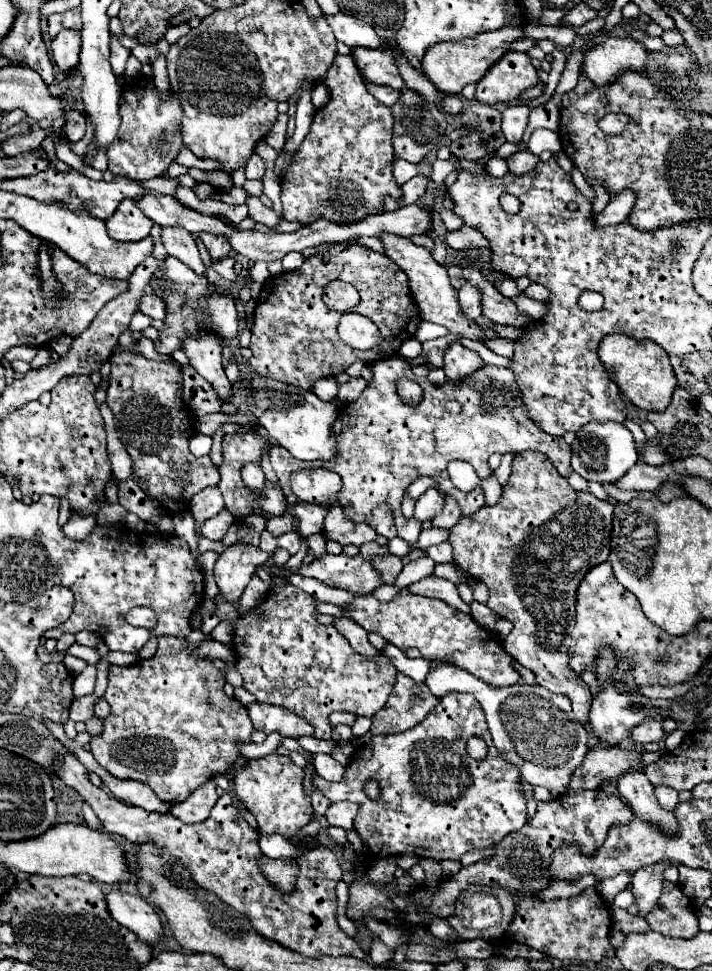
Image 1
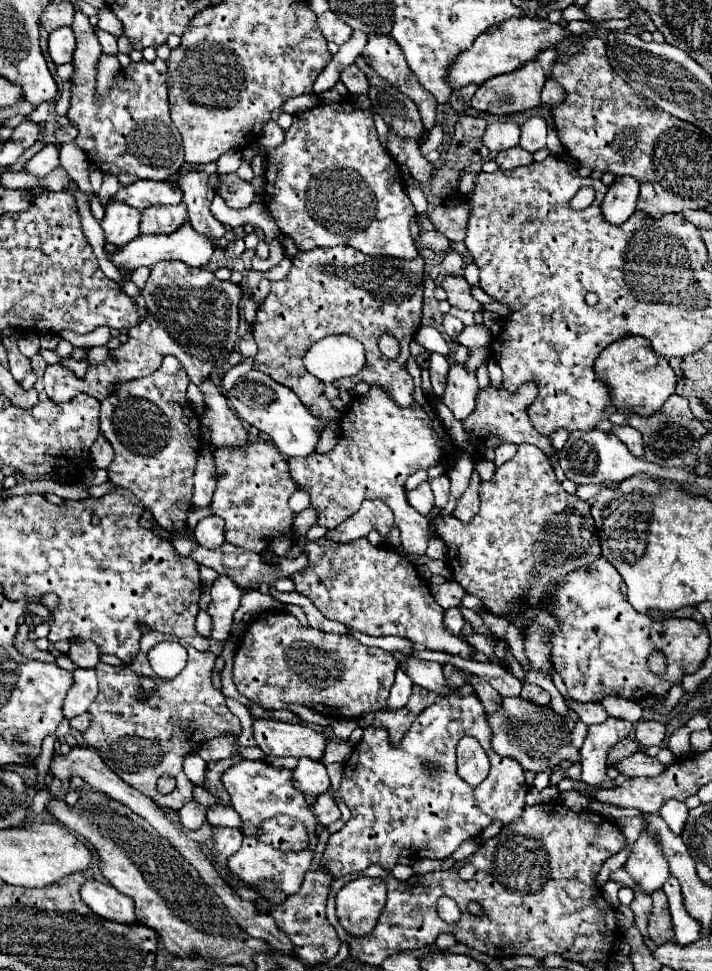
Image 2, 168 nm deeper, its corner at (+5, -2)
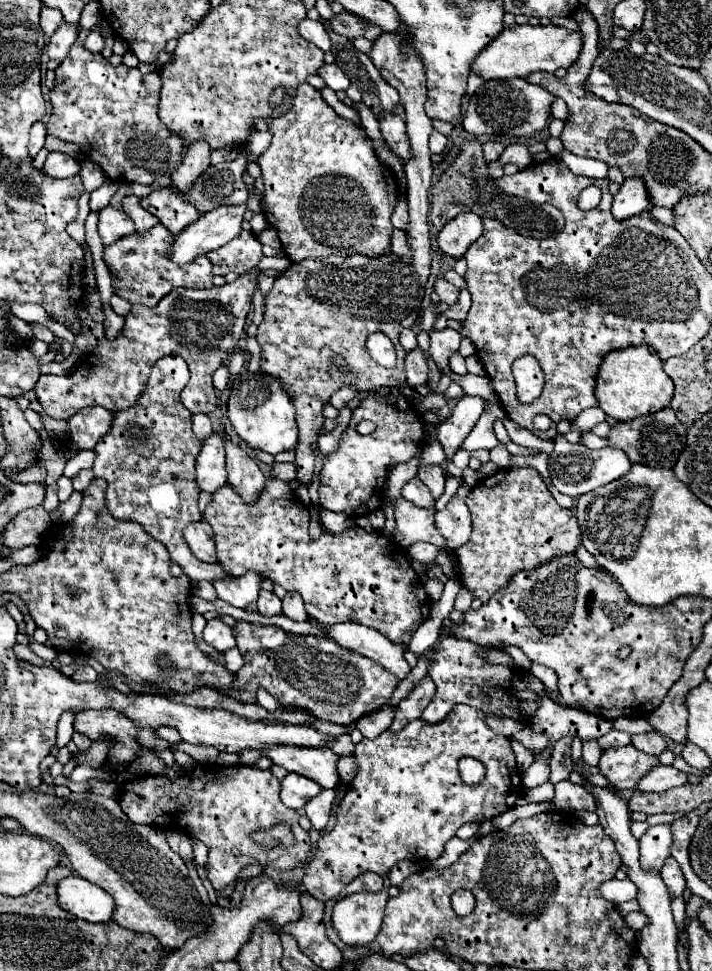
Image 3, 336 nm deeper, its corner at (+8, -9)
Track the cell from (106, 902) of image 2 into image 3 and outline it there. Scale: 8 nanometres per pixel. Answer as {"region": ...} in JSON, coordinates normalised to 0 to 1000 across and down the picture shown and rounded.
{"region":[[[103,901],[83,907],[80,920],[83,920],[83,932],[111,946],[128,951],[150,951],[159,946],[162,926],[142,913],[114,903]]]}

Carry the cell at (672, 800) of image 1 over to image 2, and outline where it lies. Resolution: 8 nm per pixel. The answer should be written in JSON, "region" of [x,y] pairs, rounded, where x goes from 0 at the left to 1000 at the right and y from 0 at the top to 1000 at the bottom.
{"region":[[[938,824],[938,826],[927,832],[924,838],[930,840],[930,844],[935,844],[935,847],[941,849],[944,857],[958,859],[958,853],[961,853],[961,849],[963,849],[963,840],[966,840],[966,830],[963,830],[961,826]]]}

